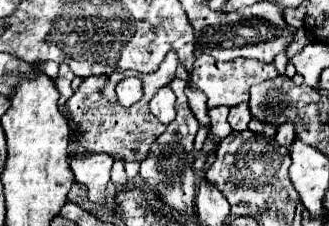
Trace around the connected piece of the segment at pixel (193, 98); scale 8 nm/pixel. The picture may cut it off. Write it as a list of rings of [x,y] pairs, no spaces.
[[[186,79],[186,97],[188,97],[188,105],[190,105],[194,117],[198,119],[198,123],[204,127],[210,127],[210,121],[206,119],[206,109],[208,109],[206,107],[206,95],[198,89],[192,89],[190,79]]]

